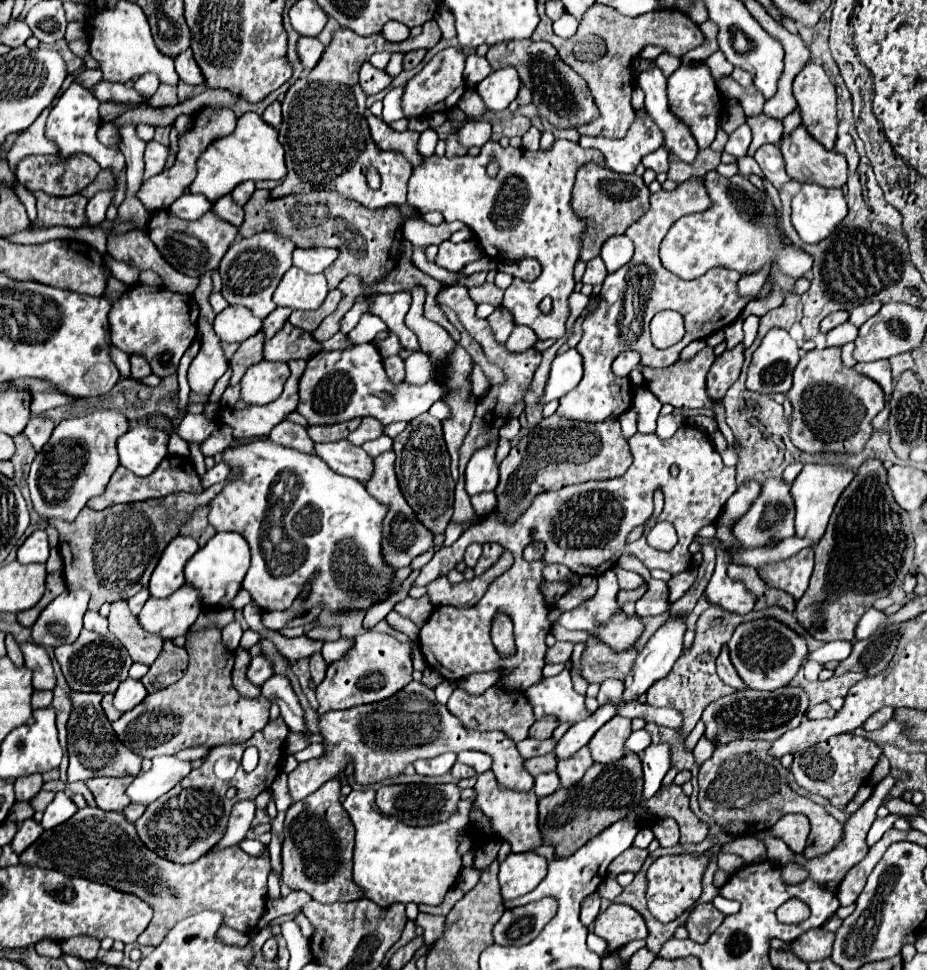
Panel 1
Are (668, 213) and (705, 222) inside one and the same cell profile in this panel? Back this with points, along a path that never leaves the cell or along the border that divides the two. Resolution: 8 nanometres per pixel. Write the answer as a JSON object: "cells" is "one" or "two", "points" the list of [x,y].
{"cells":"two","points":[[708,195],[712,200],[712,206],[709,210],[679,218],[669,228],[663,240]]}

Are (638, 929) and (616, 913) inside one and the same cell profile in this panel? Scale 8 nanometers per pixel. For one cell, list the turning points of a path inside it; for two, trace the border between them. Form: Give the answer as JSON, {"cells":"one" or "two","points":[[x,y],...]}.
{"cells":"one","points":[[641,924],[633,923]]}

